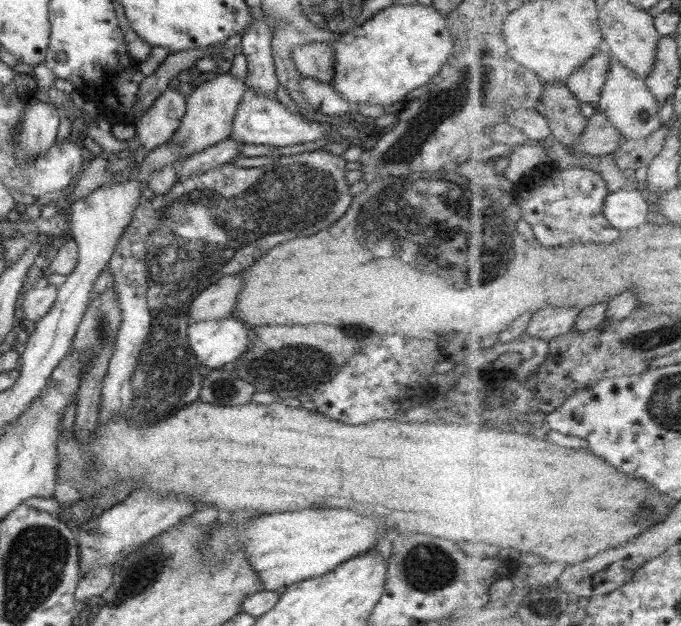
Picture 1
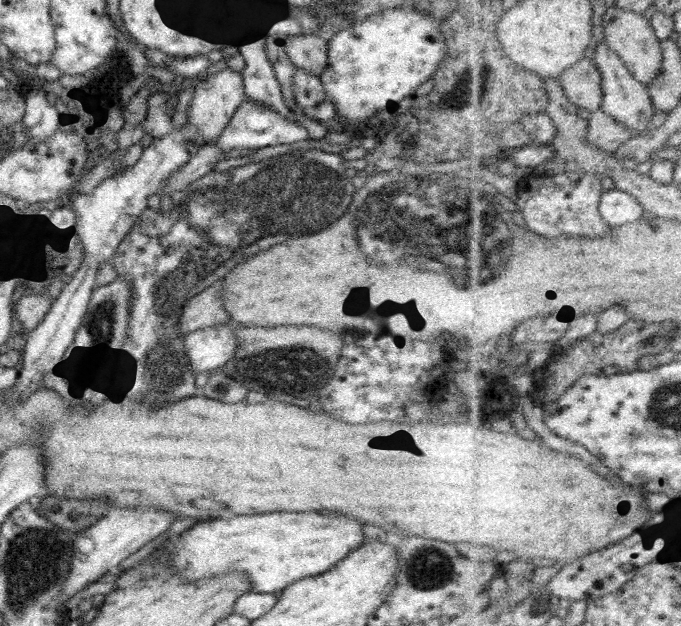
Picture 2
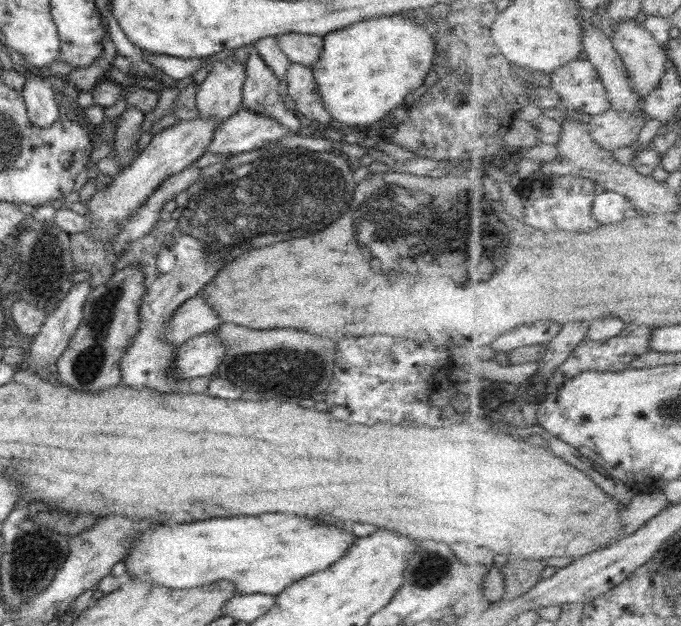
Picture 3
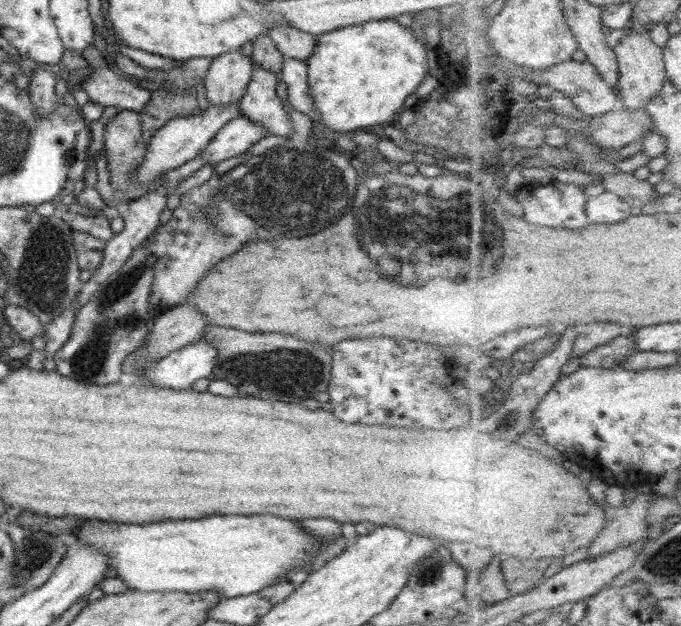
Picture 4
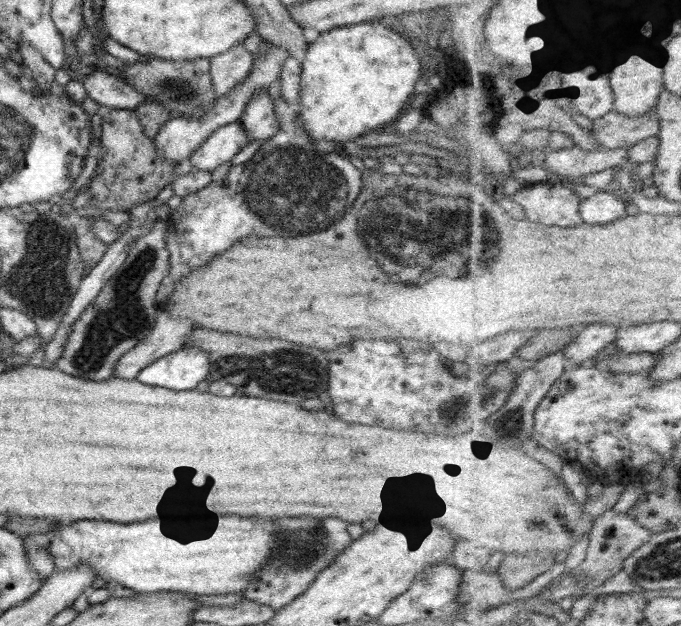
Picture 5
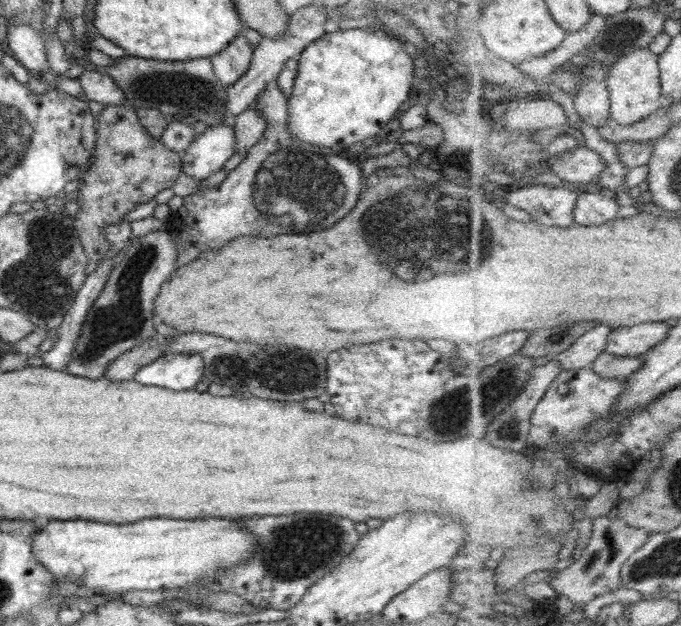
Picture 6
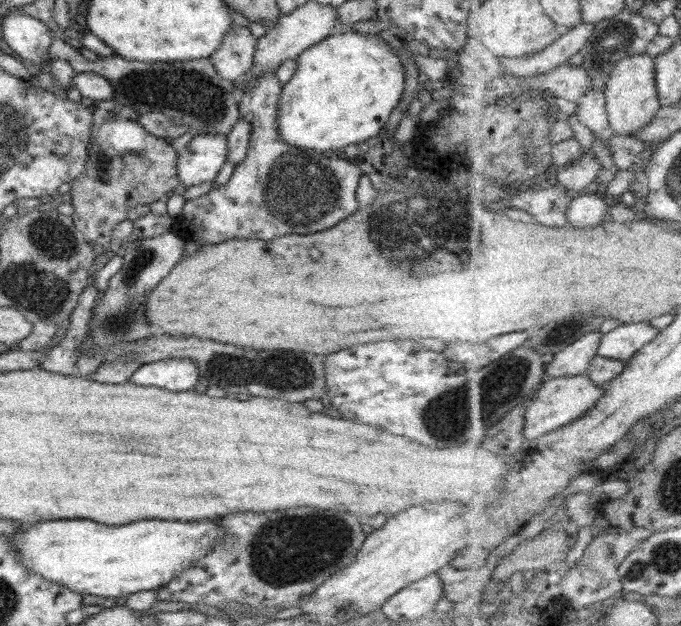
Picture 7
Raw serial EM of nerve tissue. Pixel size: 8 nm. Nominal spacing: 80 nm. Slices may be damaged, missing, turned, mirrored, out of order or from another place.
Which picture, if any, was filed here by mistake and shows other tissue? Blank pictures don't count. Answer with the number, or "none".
none

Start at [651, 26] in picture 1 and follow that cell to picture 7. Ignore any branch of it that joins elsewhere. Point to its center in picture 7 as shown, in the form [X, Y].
[632, 95]

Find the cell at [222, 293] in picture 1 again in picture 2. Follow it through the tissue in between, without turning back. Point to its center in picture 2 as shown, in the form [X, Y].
[204, 310]

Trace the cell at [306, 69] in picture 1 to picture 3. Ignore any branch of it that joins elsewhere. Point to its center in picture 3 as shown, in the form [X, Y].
[303, 49]

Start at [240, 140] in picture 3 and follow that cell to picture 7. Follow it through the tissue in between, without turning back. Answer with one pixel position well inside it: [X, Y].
[198, 163]

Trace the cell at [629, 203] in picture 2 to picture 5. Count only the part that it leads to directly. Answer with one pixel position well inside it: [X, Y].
[604, 208]

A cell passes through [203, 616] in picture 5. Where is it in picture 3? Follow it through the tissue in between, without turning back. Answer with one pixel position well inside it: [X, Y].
[244, 608]

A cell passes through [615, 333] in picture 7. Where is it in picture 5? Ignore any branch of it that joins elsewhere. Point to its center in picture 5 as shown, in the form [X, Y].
[649, 338]

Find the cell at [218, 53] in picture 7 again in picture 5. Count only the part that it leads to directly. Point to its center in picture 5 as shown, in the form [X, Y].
[227, 70]

